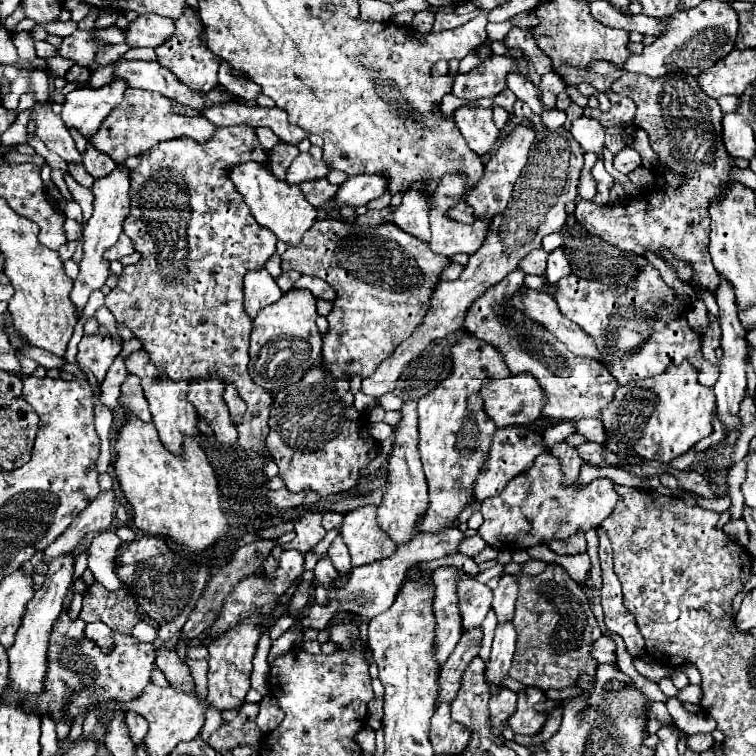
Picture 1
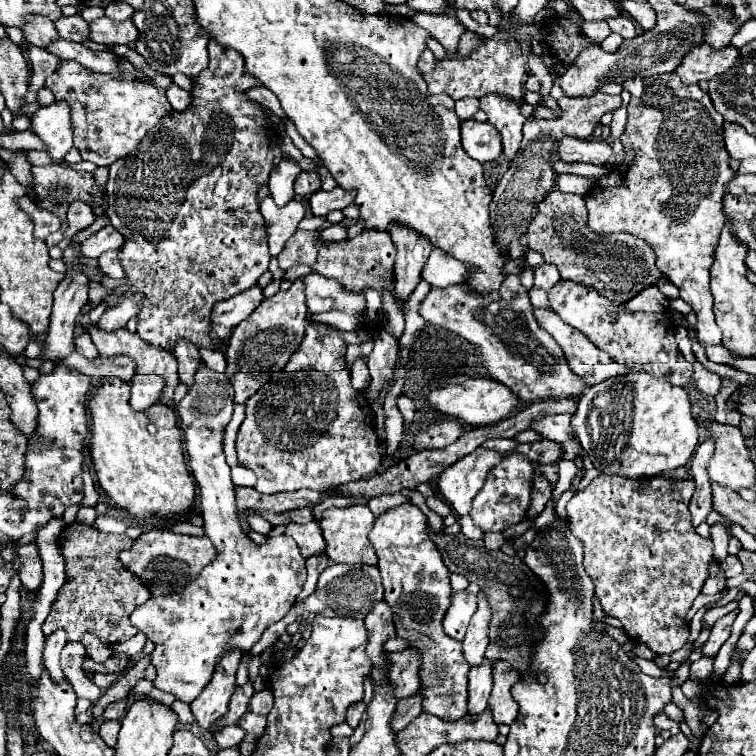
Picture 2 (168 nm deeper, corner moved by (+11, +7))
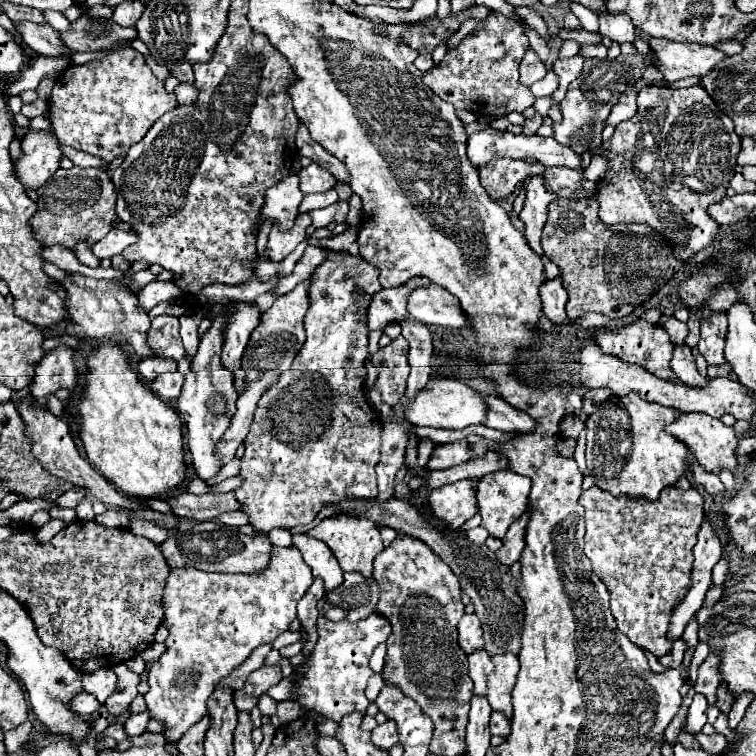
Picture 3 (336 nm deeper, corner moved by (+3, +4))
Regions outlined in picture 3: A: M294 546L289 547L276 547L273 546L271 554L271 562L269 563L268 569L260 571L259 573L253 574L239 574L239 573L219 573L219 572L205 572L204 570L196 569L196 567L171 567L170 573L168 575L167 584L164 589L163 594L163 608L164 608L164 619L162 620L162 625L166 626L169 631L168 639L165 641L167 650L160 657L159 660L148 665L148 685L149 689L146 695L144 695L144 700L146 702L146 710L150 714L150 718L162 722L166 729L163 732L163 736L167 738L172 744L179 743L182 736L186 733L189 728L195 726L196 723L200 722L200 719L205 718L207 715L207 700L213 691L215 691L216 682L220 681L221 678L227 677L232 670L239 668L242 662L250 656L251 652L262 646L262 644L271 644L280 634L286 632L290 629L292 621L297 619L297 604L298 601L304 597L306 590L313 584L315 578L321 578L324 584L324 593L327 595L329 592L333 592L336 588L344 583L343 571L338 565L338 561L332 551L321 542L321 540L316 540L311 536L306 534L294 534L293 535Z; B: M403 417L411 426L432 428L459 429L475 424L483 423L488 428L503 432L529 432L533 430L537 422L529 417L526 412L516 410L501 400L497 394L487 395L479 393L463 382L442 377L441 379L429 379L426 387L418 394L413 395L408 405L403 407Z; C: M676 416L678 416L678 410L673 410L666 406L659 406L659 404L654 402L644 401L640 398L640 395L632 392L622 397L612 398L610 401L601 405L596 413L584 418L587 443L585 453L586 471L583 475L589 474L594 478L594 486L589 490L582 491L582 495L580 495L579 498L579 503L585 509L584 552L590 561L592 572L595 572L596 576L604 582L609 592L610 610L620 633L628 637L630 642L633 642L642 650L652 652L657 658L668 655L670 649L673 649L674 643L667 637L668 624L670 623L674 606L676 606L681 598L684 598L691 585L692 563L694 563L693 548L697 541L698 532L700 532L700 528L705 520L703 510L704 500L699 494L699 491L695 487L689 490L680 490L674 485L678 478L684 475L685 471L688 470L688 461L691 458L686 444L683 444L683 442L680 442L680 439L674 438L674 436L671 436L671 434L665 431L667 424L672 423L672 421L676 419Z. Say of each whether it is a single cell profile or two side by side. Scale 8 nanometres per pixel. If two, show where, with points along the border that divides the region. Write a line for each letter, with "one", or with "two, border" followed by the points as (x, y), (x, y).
A: two, border (295, 545), (303, 561), (315, 577)
B: two, border (481, 393), (480, 396), (487, 406), (483, 422)
C: two, border (594, 485), (617, 496), (642, 498), (649, 502), (655, 501), (668, 486), (674, 486)

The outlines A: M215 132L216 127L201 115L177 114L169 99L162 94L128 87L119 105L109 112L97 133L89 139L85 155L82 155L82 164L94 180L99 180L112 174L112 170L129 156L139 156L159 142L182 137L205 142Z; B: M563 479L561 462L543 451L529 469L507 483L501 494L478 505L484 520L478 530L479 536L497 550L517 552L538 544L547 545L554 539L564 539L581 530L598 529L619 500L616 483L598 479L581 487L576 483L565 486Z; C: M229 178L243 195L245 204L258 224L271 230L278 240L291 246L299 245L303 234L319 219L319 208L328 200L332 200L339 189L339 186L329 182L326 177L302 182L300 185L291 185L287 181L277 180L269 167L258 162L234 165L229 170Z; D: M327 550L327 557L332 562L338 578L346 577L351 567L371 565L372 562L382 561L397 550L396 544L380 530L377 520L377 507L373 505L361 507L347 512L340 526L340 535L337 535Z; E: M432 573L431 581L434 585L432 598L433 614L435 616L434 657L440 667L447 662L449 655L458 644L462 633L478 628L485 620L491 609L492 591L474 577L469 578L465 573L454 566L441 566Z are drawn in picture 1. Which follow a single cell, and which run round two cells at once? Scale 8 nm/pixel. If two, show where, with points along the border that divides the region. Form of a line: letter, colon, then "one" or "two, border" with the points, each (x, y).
A: two, border (89, 139), (93, 146), (117, 164)
B: one
C: two, border (299, 185), (298, 188), (302, 195), (318, 208)
D: two, border (340, 534), (350, 557), (351, 566)
E: two, border (464, 574), (455, 581), (455, 596), (460, 617), (460, 630), (462, 632)

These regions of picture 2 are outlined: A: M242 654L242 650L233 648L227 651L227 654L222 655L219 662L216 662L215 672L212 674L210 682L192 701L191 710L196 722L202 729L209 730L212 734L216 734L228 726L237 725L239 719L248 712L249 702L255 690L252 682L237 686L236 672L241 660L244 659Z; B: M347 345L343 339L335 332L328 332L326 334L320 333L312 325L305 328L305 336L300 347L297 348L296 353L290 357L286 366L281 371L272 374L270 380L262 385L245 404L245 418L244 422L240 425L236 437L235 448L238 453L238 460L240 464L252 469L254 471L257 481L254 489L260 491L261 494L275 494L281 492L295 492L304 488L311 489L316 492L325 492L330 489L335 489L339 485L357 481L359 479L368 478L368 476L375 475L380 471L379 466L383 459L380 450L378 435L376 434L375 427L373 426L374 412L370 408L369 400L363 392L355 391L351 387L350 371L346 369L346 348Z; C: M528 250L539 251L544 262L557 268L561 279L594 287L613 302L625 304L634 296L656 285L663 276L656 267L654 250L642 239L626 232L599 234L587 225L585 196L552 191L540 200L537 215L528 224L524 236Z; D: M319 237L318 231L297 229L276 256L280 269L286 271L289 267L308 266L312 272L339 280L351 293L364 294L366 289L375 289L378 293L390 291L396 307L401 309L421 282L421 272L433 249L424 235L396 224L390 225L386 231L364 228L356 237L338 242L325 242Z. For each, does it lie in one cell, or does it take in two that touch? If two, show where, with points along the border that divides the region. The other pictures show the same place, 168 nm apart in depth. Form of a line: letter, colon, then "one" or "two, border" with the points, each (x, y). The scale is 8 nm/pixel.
A: two, border (237, 686), (231, 694), (227, 710), (209, 729)
B: one
C: one
D: two, border (388, 230), (396, 250), (393, 264), (394, 289), (400, 298), (405, 299)

